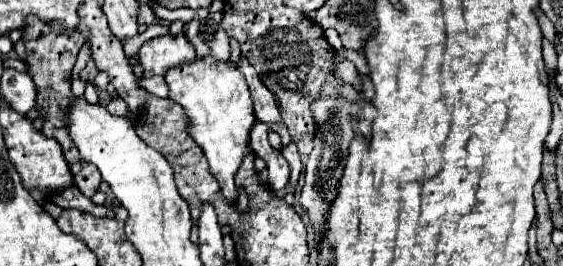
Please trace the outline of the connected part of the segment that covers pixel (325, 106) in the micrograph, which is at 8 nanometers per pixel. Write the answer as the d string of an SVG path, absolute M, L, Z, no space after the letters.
M328 96L324 100L316 100L316 104L312 104L312 114L314 120L318 124L316 130L316 138L314 138L314 150L304 166L304 186L300 192L300 204L304 210L308 210L310 214L310 222L314 226L314 230L318 232L318 236L324 234L324 222L326 222L326 210L330 206L330 202L336 196L336 184L340 180L340 174L344 170L344 162L348 156L348 146L350 140L354 138L354 130L348 124L350 116L358 116L360 118L360 130L362 134L368 138L370 134L370 126L372 120L376 118L376 110L370 102L348 102L346 98L336 98L336 96Z

